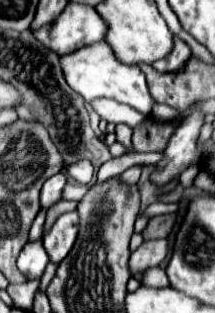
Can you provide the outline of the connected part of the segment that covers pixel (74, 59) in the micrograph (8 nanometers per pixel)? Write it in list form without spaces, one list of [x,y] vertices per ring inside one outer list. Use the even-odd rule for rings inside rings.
[[[105,41],[85,45],[73,53],[61,55],[61,69],[63,69],[63,75],[67,79],[67,85],[87,101],[97,99],[97,97],[109,97],[109,99],[125,103],[125,105],[129,105],[129,107],[133,107],[145,115],[149,115],[153,105],[155,105],[155,101],[149,95],[143,71],[137,65],[121,63],[113,55],[111,47]]]

